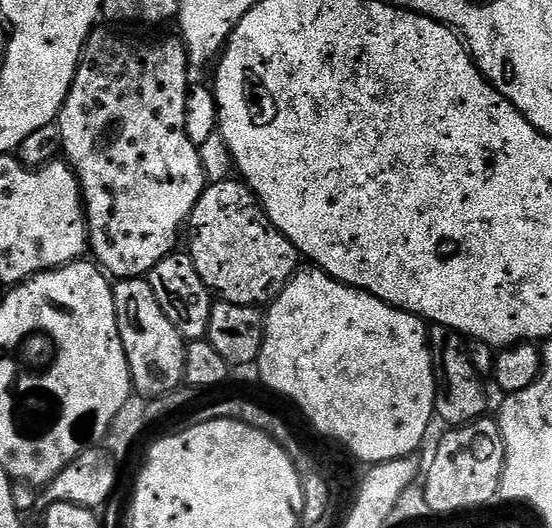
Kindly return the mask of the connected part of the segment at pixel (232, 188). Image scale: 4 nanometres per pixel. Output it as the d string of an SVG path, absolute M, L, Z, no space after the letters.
M229 178L224 181L216 182L215 184L207 183L205 190L202 192L202 196L196 202L196 206L192 210L188 224L189 227L194 227L190 232L190 248L188 247L188 254L194 260L194 265L200 274L200 278L204 278L206 287L210 289L211 293L213 293L218 300L227 300L233 304L269 305L286 289L287 282L292 279L295 272L299 271L300 264L298 264L298 260L300 261L300 254L294 249L294 244L283 232L276 230L276 226L268 219L266 211L262 208L262 205L259 204L257 198L255 198L254 191L241 179Z

